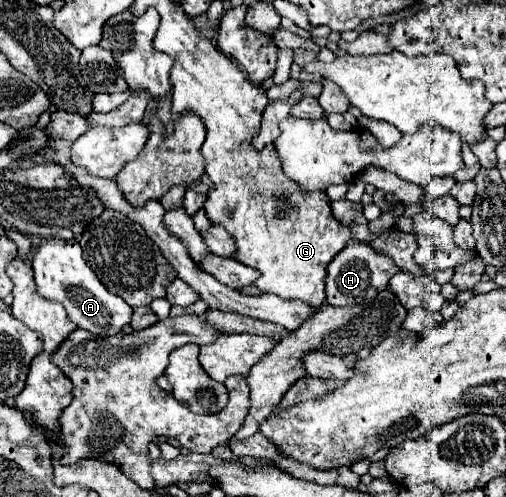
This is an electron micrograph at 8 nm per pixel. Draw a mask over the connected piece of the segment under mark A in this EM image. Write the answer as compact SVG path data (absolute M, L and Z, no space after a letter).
M45 240L37 248L33 258L33 272L37 290L41 296L49 300L57 300L63 304L69 320L73 320L79 328L93 332L95 336L113 336L119 334L133 316L133 308L121 300L119 296L111 294L95 276L95 272L83 260L83 252L77 240Z

